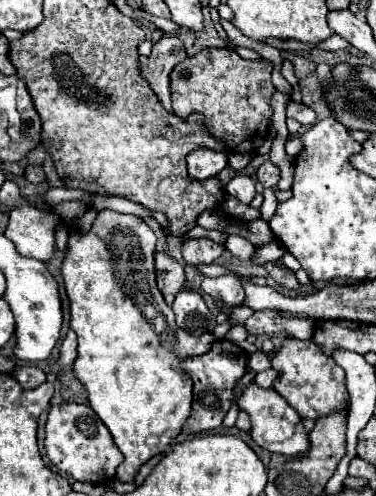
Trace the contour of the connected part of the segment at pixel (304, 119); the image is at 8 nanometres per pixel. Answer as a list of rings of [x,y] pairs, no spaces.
[[[290,102],[288,108],[286,108],[286,116],[288,118],[294,118],[298,120],[302,126],[312,126],[316,122],[316,114],[312,108],[304,106],[304,104],[296,104],[296,102]]]

